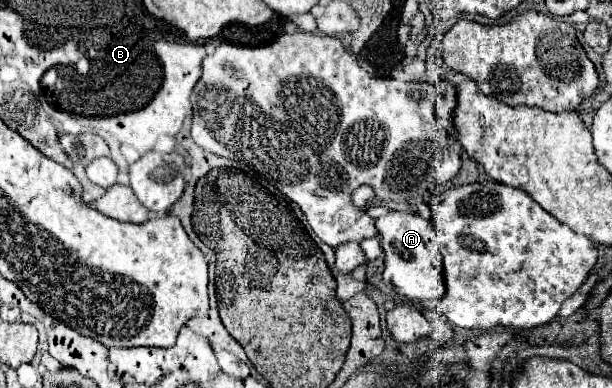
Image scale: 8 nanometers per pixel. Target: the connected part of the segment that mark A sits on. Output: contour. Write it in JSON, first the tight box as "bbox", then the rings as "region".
{"bbox":[376,211,444,299],"region":[[[390,211],[384,217],[376,219],[376,229],[380,235],[380,245],[384,249],[384,283],[390,283],[398,293],[406,293],[408,299],[440,299],[444,295],[444,269],[442,269],[442,255],[434,247],[436,229],[432,221],[422,219],[418,213],[400,213]]]}

